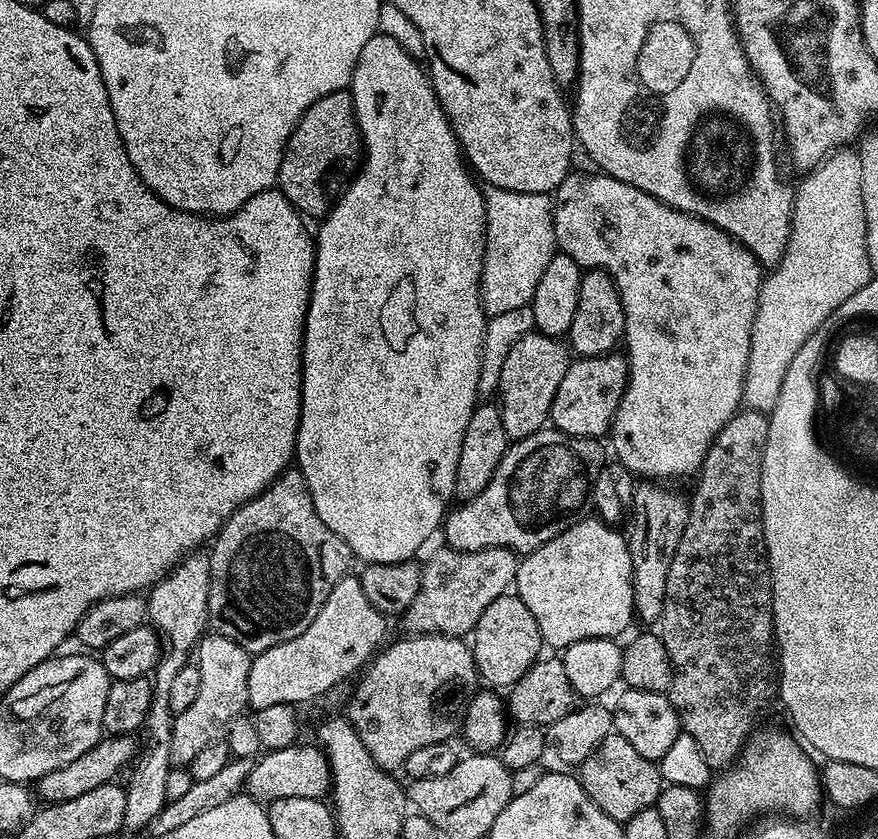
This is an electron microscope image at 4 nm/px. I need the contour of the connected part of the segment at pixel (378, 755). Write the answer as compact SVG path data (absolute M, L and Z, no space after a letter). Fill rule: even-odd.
M437 632L404 634L401 640L390 644L381 647L373 655L362 675L355 681L356 689L352 692L346 719L352 724L358 738L362 738L362 746L370 750L370 758L374 758L379 768L392 774L415 752L432 748L461 731L464 711L478 691L478 673L471 647L458 636L439 636Z

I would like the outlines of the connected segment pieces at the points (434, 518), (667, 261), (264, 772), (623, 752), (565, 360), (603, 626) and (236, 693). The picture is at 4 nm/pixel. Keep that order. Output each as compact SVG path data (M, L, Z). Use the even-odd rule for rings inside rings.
M377 34L366 42L362 54L358 54L350 91L356 125L360 128L362 163L329 208L326 219L321 223L325 224L321 226L320 233L314 236L316 261L312 271L312 293L304 319L304 349L300 351L300 421L294 464L306 478L318 518L322 518L322 522L326 522L326 526L330 526L330 530L334 530L334 534L346 542L353 557L368 564L389 564L413 559L417 555L415 552L435 532L437 535L441 531L456 496L458 454L462 454L464 431L466 426L470 426L470 418L481 395L482 342L486 323L480 302L480 276L483 273L487 226L485 193L466 163L448 116L438 102L436 91L432 89L425 65L415 60L398 42L394 42L394 38Z
M577 170L569 171L568 177L563 180L559 186L556 187L554 193L554 206L553 206L553 228L556 235L556 246L559 251L565 252L570 258L574 258L574 262L579 264L581 269L584 270L599 270L604 272L614 282L614 286L620 295L622 302L622 310L624 311L624 334L622 337L623 347L628 347L626 351L626 359L628 362L628 384L624 387L622 398L618 402L618 410L612 419L612 426L610 429L610 437L612 436L612 448L616 451L615 459L622 463L629 469L632 475L636 478L655 478L660 482L672 482L668 480L680 480L683 476L689 478L695 477L700 471L702 462L708 453L708 447L714 442L714 438L718 434L718 430L722 430L722 426L726 426L726 422L731 416L736 415L738 409L741 407L742 399L744 397L744 379L746 378L746 366L750 358L750 334L754 326L754 318L756 317L756 307L758 306L758 298L760 297L760 286L762 283L762 265L756 259L756 255L751 252L746 246L739 244L735 238L728 236L718 226L714 226L705 220L699 220L697 216L691 216L685 212L680 212L676 208L671 208L670 205L662 203L658 198L654 198L650 194L646 194L642 190L638 190L634 186L630 186L626 182L618 182L618 178L613 176L606 176L603 174L595 174L591 176L588 172L576 172Z
M297 742L289 748L265 751L264 757L253 763L246 781L247 795L267 806L278 798L314 798L327 797L332 783L332 774L328 771L328 758L324 749L315 743Z
M615 734L607 736L598 750L594 750L594 754L590 754L590 758L580 765L578 779L589 798L610 818L621 822L653 807L662 787L659 767L653 761L642 758L642 754L638 754L638 750L634 750L626 738Z
M535 330L518 338L518 342L510 346L510 354L506 354L506 362L502 362L498 389L502 426L509 441L524 440L549 423L554 394L558 386L562 386L562 378L566 378L569 363L570 348L563 339L547 336Z
M581 518L574 524L568 525L568 528L554 538L550 538L550 542L546 542L541 548L536 548L534 551L527 553L519 561L516 569L516 583L514 585L515 595L520 597L522 602L526 602L527 608L530 609L530 614L534 614L534 622L538 622L538 630L540 631L541 641L545 645L548 644L552 650L565 650L572 643L582 642L584 639L606 639L608 637L619 637L619 632L624 632L628 628L628 623L634 620L636 607L634 606L634 586L632 585L632 559L630 558L630 550L628 549L629 541L623 540L616 528L611 523L605 523L599 518Z
M215 634L201 636L200 643L194 649L194 663L198 670L198 698L194 698L186 710L175 713L170 730L170 758L173 765L187 766L194 758L198 758L201 750L206 750L216 740L225 735L224 731L239 718L248 708L248 683L250 682L250 666L253 653L247 652L238 642L230 642L230 638Z

